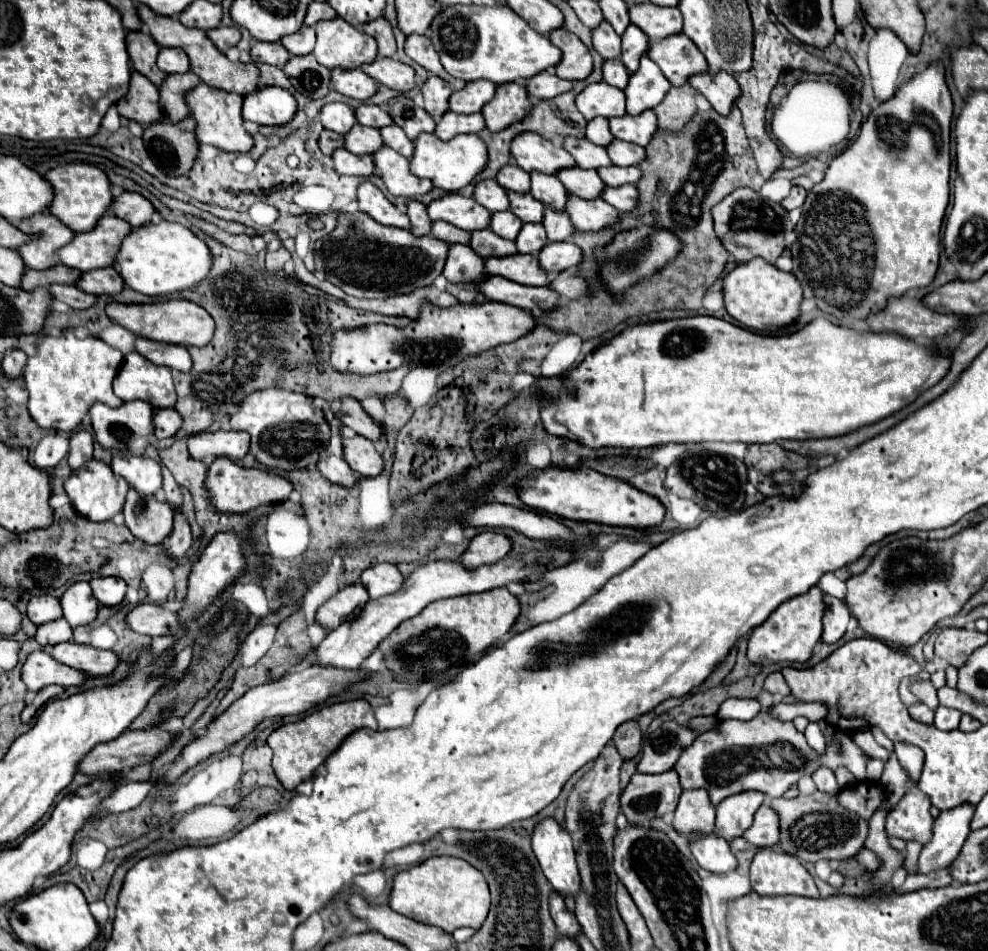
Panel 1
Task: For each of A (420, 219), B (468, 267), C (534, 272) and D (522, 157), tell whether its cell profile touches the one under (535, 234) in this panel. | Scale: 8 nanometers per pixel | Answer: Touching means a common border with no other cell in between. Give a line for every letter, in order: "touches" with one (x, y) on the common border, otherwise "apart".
A: apart
B: apart
C: touches (526, 253)
D: apart

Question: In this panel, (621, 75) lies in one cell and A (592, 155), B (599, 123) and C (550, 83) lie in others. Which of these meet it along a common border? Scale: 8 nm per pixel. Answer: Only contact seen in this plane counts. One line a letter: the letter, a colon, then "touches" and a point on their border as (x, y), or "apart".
A: apart
B: apart
C: apart

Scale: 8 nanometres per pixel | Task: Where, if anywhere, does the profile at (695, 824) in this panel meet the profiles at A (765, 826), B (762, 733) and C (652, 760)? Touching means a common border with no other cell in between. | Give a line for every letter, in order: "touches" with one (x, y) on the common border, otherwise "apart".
A: apart
B: touches (705, 790)
C: apart

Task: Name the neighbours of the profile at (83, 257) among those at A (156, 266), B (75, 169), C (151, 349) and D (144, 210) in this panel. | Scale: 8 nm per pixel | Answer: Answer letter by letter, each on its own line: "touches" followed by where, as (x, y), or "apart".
A: touches (120, 246)
B: touches (95, 225)
C: apart
D: touches (121, 218)

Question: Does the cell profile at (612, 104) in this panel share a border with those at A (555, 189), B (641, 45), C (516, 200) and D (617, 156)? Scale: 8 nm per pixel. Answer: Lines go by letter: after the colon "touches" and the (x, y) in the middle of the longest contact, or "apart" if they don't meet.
A: apart
B: apart
C: apart
D: apart

